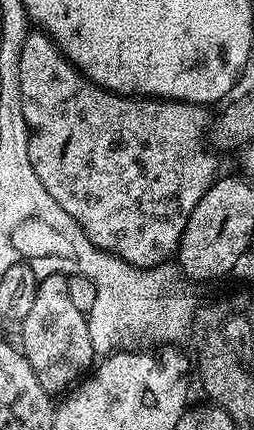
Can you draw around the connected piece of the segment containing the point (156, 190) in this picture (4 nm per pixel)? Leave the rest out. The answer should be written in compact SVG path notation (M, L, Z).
M37 29L31 30L30 35L24 41L24 50L20 53L20 93L22 94L24 121L28 121L30 130L28 157L32 161L32 169L36 169L36 177L40 177L40 185L44 185L48 193L52 193L56 205L60 205L60 209L64 209L68 217L75 219L86 230L88 241L92 241L92 245L96 245L101 251L120 256L125 263L131 263L133 267L161 267L167 262L165 259L173 260L180 245L180 237L188 225L188 217L192 217L192 209L200 205L200 197L208 193L208 189L220 175L217 159L219 156L208 146L208 132L212 122L212 115L206 112L209 110L200 103L118 95L115 91L105 91L103 87L87 79L63 55L62 50L55 45L54 40L46 32Z

